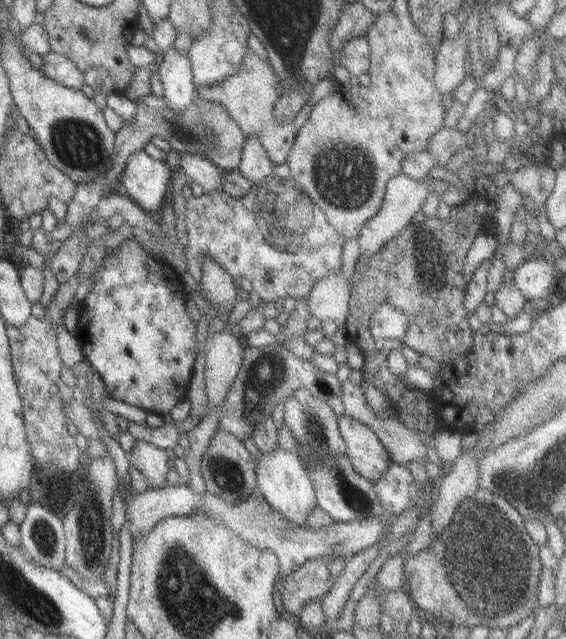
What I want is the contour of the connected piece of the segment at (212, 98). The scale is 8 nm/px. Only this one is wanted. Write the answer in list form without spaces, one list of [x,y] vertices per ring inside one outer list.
[[[247,45],[246,54],[237,72],[222,78],[221,82],[194,88],[195,97],[221,105],[245,138],[255,135],[273,166],[284,164],[297,132],[293,122],[279,123],[273,117],[273,105],[281,94],[282,88],[272,68],[267,61],[257,58]]]

